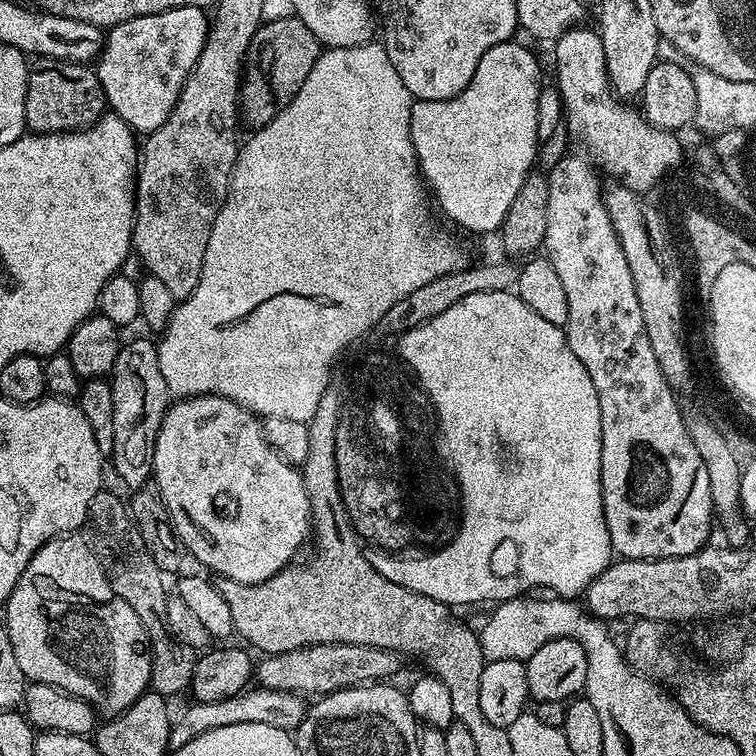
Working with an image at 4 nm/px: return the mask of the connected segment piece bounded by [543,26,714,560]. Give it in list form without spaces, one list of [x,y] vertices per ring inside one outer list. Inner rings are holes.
[[[585,26],[571,28],[569,32],[564,32],[554,42],[556,48],[556,79],[554,84],[559,89],[563,100],[563,115],[566,117],[566,132],[572,135],[572,140],[576,143],[576,152],[568,152],[556,165],[552,172],[547,173],[548,185],[550,186],[550,210],[546,217],[546,238],[544,239],[543,251],[546,258],[554,266],[558,278],[562,281],[562,286],[566,290],[566,306],[568,307],[568,323],[566,325],[566,339],[574,358],[582,362],[586,374],[590,374],[590,382],[594,382],[594,390],[598,398],[598,410],[600,411],[600,421],[602,422],[602,466],[600,467],[600,485],[602,486],[602,502],[604,503],[604,517],[606,518],[606,530],[610,530],[610,542],[612,551],[617,557],[626,560],[661,560],[662,558],[678,558],[679,556],[689,556],[699,552],[701,548],[709,543],[708,535],[714,528],[714,513],[712,511],[712,499],[710,498],[710,474],[706,474],[706,466],[702,464],[702,454],[698,452],[697,447],[690,438],[690,434],[684,425],[684,414],[681,401],[676,401],[677,393],[666,382],[662,374],[662,366],[658,366],[658,358],[654,358],[654,350],[650,338],[646,334],[646,322],[642,322],[642,306],[638,306],[638,294],[634,286],[634,278],[630,274],[630,266],[626,262],[626,254],[620,245],[620,239],[612,222],[610,214],[604,205],[604,194],[600,176],[596,173],[596,164],[600,168],[605,168],[617,181],[625,182],[628,180],[643,181],[653,172],[669,168],[669,166],[678,166],[685,159],[684,148],[680,145],[680,140],[675,131],[666,128],[656,128],[647,118],[643,111],[627,108],[624,104],[619,104],[612,97],[613,89],[608,80],[608,70],[606,64],[606,54],[602,50],[602,38],[599,31],[592,32]]]

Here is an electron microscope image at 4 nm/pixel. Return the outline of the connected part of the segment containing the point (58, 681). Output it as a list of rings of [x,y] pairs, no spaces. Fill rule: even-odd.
[[[65,534],[55,536],[50,542],[46,542],[41,546],[34,554],[34,558],[30,558],[22,578],[18,578],[18,582],[8,599],[6,611],[8,611],[6,627],[10,634],[10,646],[14,646],[14,658],[18,658],[18,666],[22,670],[25,681],[34,684],[49,684],[55,688],[61,688],[63,692],[68,692],[72,696],[82,698],[100,718],[122,715],[141,694],[149,691],[152,683],[152,650],[148,647],[146,630],[142,626],[138,614],[134,614],[134,610],[130,610],[130,606],[126,606],[126,602],[122,602],[122,598],[118,598],[118,594],[114,594],[114,590],[98,562],[98,558],[92,553],[91,544],[83,535]]]

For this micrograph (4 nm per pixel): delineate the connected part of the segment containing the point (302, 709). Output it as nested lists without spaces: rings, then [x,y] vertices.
[[[261,687],[247,689],[236,696],[222,699],[221,702],[194,702],[190,706],[180,718],[177,717],[172,725],[168,743],[173,751],[186,746],[187,742],[192,741],[200,734],[204,734],[206,730],[214,730],[220,726],[244,725],[246,722],[255,722],[274,726],[275,728],[292,730],[299,727],[308,709],[303,697],[298,694],[270,691]]]

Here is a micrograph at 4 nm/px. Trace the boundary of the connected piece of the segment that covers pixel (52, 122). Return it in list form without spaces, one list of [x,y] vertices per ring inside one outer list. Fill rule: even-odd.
[[[69,60],[39,61],[40,65],[33,67],[28,73],[26,86],[26,114],[24,122],[27,131],[32,134],[42,132],[79,132],[93,124],[105,115],[106,101],[104,91],[98,82],[95,71],[88,64],[75,64]]]

